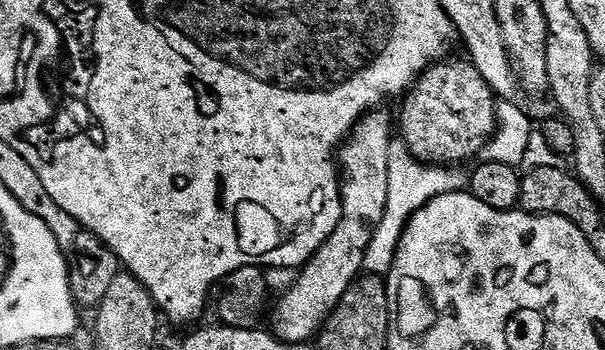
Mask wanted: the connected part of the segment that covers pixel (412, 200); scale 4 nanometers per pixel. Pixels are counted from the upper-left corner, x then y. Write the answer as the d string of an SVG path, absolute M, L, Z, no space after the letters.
M394 142L389 147L389 169L387 170L387 208L383 210L383 218L379 226L373 232L371 246L367 246L364 271L366 273L384 277L391 270L391 262L397 253L397 247L401 241L403 230L407 222L427 202L431 202L437 196L448 192L456 192L462 187L463 176L460 171L449 166L434 166L432 164L420 164L409 153L407 146L400 142Z

